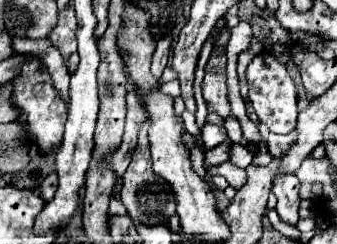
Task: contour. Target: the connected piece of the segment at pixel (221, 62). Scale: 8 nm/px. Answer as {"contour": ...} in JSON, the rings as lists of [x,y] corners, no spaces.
{"contour":[[[224,33],[218,45],[212,49],[212,57],[208,61],[206,77],[202,85],[208,111],[218,113],[220,117],[232,115],[230,101],[226,97],[226,39],[228,39],[228,33]]]}

